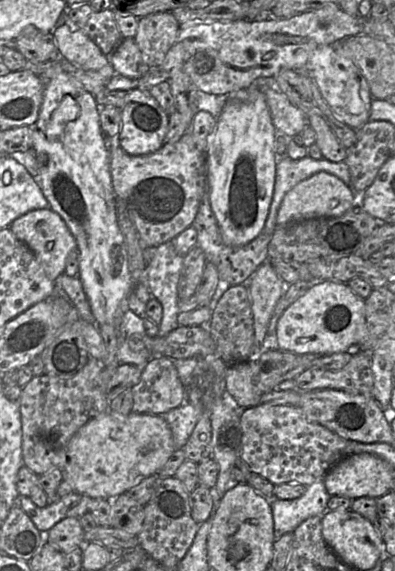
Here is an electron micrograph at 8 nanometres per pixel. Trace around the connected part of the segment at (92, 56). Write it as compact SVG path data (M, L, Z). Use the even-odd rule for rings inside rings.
M61 25L53 30L53 37L60 57L84 70L100 70L111 65L109 56L102 53L100 48L81 30L72 25Z

